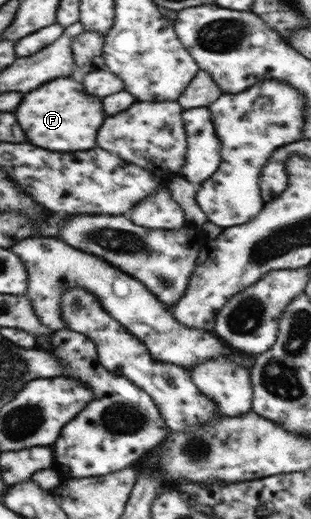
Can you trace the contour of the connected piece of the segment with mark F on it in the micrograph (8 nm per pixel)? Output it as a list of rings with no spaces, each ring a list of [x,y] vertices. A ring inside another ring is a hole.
[[[56,78],[54,82],[46,82],[30,94],[24,94],[24,100],[16,108],[16,118],[26,132],[28,142],[34,146],[52,152],[76,152],[96,146],[96,134],[106,114],[102,110],[102,100],[86,94],[80,82],[74,82],[72,78]]]

